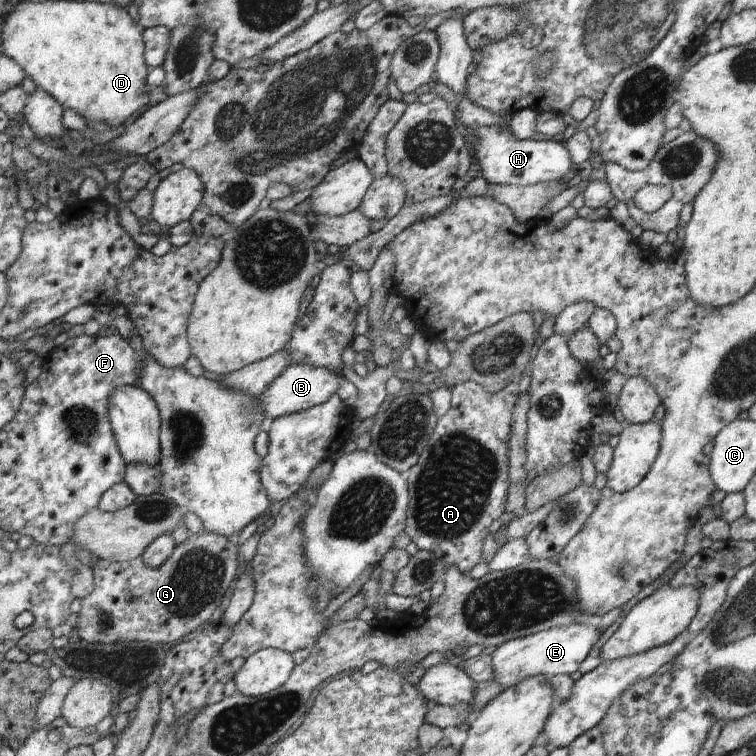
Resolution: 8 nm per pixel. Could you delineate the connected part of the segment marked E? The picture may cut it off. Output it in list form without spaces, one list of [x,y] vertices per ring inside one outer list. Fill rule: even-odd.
[[[575,623],[566,627],[551,627],[526,637],[511,639],[498,646],[492,653],[494,680],[503,688],[508,688],[538,674],[547,674],[548,677],[554,674],[569,675],[577,670],[587,654],[595,652],[602,638],[597,628],[592,625]]]

